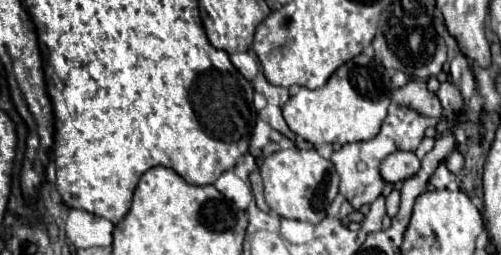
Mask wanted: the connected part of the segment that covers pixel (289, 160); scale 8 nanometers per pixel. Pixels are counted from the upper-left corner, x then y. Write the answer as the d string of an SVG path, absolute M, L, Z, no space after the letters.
M297 147L281 149L263 159L259 173L263 177L265 201L273 213L287 219L319 223L325 219L329 205L339 189L339 175L329 159L323 159L315 149L303 151Z

